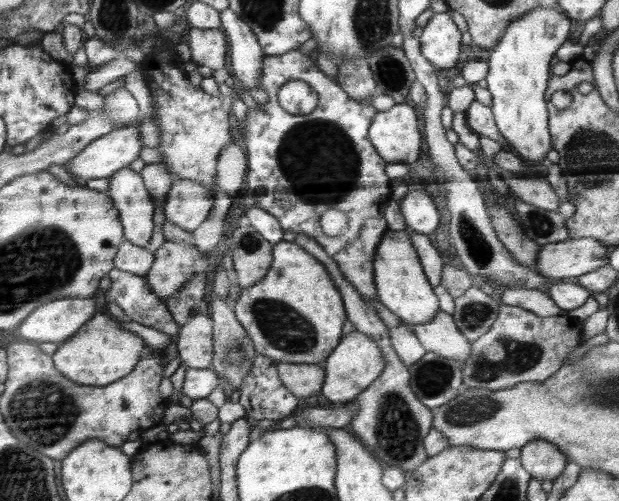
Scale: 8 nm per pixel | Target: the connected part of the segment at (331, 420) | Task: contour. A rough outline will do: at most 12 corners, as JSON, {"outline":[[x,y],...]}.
{"outline":[[354,400],[341,407],[303,405],[298,426],[347,428],[358,412]]}

